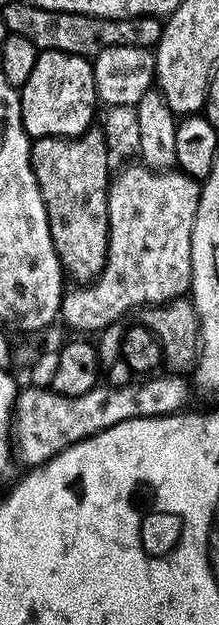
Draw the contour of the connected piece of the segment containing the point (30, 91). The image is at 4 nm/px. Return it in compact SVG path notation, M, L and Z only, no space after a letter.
M56 50L42 51L33 64L33 73L21 87L23 104L23 127L32 139L36 138L78 138L92 129L91 117L97 107L95 93L95 72L88 59L76 54Z

